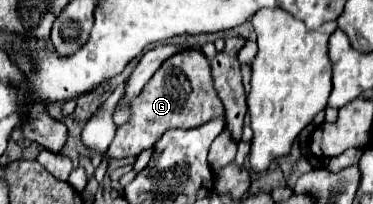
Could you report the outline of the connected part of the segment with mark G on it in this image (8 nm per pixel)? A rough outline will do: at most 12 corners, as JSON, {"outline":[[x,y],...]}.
{"outline":[[179,52],[131,102],[111,158],[139,156],[167,128],[223,114],[207,58]]}

